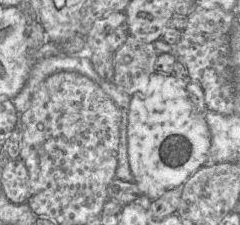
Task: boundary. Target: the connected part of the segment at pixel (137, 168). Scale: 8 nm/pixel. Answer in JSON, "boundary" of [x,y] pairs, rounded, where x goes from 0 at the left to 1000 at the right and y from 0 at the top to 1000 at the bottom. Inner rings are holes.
{"boundary":[[[642,320],[608,387],[542,431],[529,573],[529,671],[554,804],[588,853],[642,889],[688,849],[754,836],[775,800],[863,720],[879,600],[850,502],[825,493],[792,449],[775,373],[717,329]]]}

